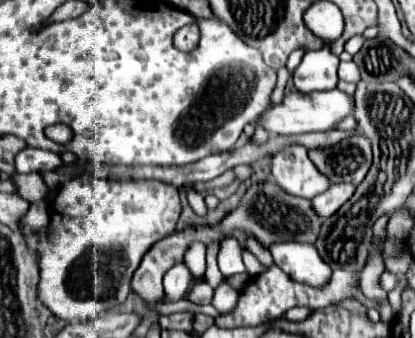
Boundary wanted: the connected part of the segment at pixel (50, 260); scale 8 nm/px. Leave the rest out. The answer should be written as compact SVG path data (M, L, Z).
M82 175L82 177L76 177L72 181L68 181L60 191L58 195L54 197L52 201L52 215L50 215L50 225L46 227L48 235L42 237L42 239L28 239L28 247L32 247L34 251L40 253L38 257L38 265L40 265L40 285L38 285L38 297L40 301L60 319L66 319L66 321L88 321L88 319L94 319L98 313L110 309L110 307L116 307L120 305L128 293L130 293L130 279L136 271L136 267L140 265L140 259L142 255L156 243L160 241L162 237L170 235L176 227L176 221L180 217L180 197L178 197L178 189L168 185L168 183L158 183L158 181L108 181L108 179L96 179L96 177L90 177L90 175Z

